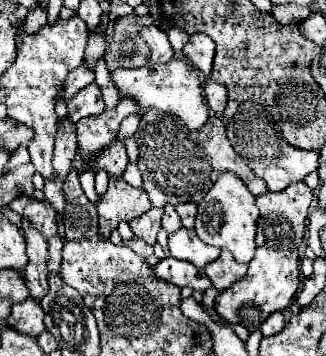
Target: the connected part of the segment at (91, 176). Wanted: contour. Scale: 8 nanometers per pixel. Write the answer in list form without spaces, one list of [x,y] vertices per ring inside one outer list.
[[[86,169],[86,171],[82,171],[79,174],[79,181],[82,189],[84,189],[84,193],[86,193],[86,197],[92,201],[92,203],[96,203],[96,191],[94,191],[94,179],[96,179],[96,171],[94,169]]]

